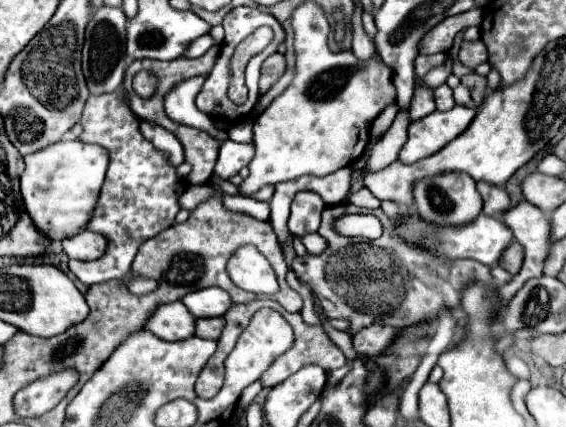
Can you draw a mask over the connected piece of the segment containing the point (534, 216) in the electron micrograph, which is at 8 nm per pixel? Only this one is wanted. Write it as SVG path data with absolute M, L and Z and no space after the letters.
M521 200L519 204L515 204L515 206L511 206L509 210L505 210L505 212L501 214L501 220L503 220L503 224L513 232L513 238L525 248L525 260L523 260L521 270L513 276L511 282L507 282L507 284L503 284L503 286L499 288L501 300L503 300L503 302L509 302L509 300L515 296L515 292L517 292L527 280L539 278L539 276L541 276L543 260L547 258L547 250L549 250L549 244L547 244L547 236L549 236L549 220L547 220L547 216L545 216L539 208L535 208L535 206L529 204L527 200Z

